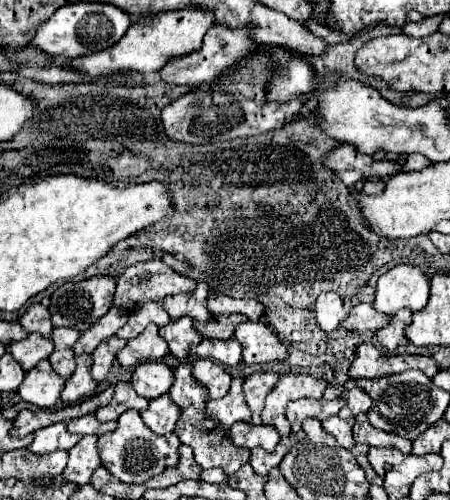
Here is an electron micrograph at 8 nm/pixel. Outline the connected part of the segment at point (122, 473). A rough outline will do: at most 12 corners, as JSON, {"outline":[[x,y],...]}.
{"outline":[[139,411],[99,437],[101,463],[145,483],[179,463],[175,433],[155,435]]}

